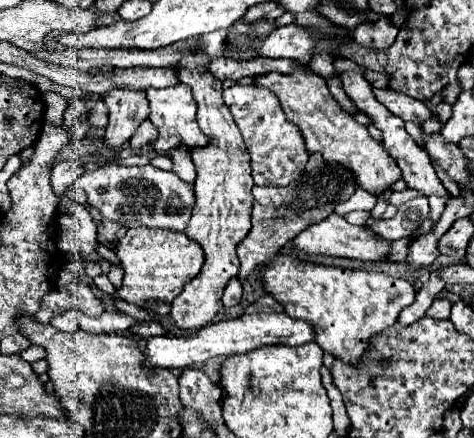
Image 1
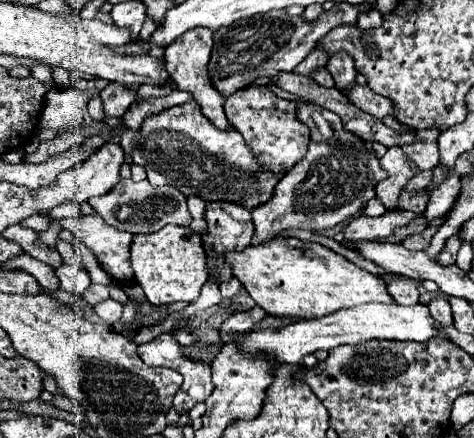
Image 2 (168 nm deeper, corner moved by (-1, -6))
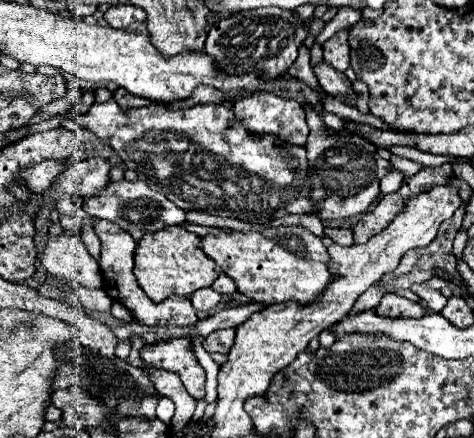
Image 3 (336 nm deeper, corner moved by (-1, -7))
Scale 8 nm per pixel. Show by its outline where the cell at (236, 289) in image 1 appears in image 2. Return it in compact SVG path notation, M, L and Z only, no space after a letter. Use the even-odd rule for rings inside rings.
M230 279L230 281L222 283L220 293L222 293L224 299L232 299L232 297L236 297L240 293L240 289L242 289L242 283L238 279Z

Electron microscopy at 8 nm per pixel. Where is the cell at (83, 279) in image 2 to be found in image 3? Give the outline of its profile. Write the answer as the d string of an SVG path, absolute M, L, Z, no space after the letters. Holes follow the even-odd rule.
M60 234L48 238L40 254L40 266L52 276L76 280L86 288L102 288L100 266L88 254L80 234Z

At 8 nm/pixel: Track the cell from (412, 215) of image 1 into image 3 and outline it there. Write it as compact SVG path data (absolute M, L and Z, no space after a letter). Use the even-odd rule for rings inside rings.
M324 228L324 236L336 244L342 244L342 246L352 244L352 230L350 228Z

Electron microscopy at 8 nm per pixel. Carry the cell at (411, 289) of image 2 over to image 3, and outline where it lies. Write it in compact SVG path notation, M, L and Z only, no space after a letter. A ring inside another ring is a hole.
M386 294L380 304L374 308L374 312L380 312L380 316L396 318L396 316L410 316L410 318L420 318L426 314L426 308L420 304L410 302L408 298L402 298L398 294Z

